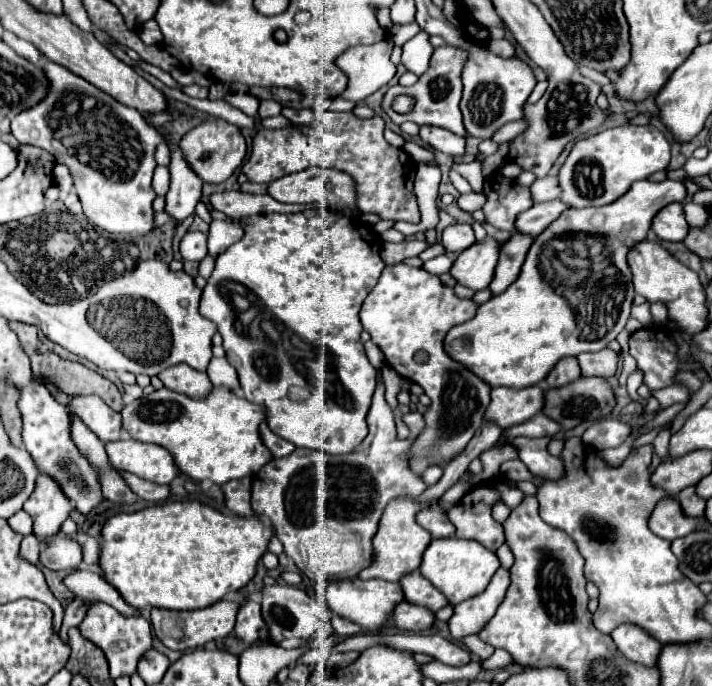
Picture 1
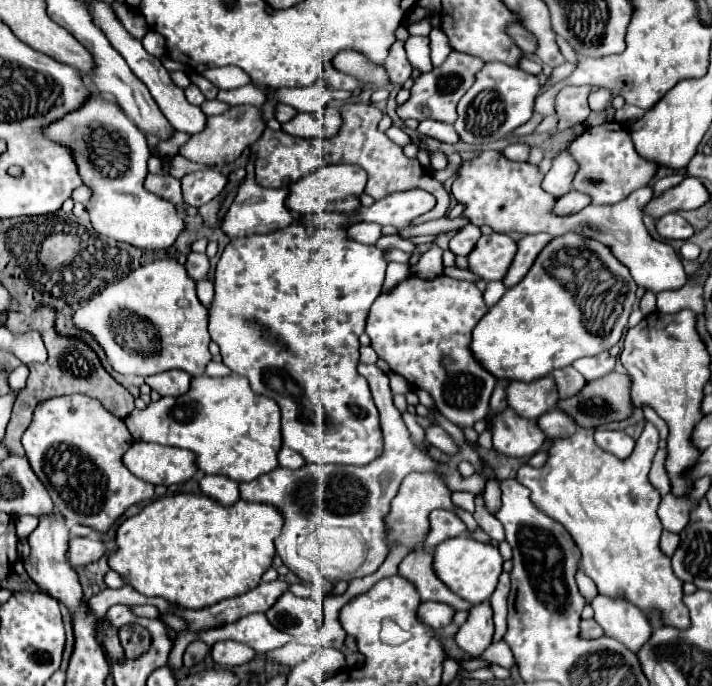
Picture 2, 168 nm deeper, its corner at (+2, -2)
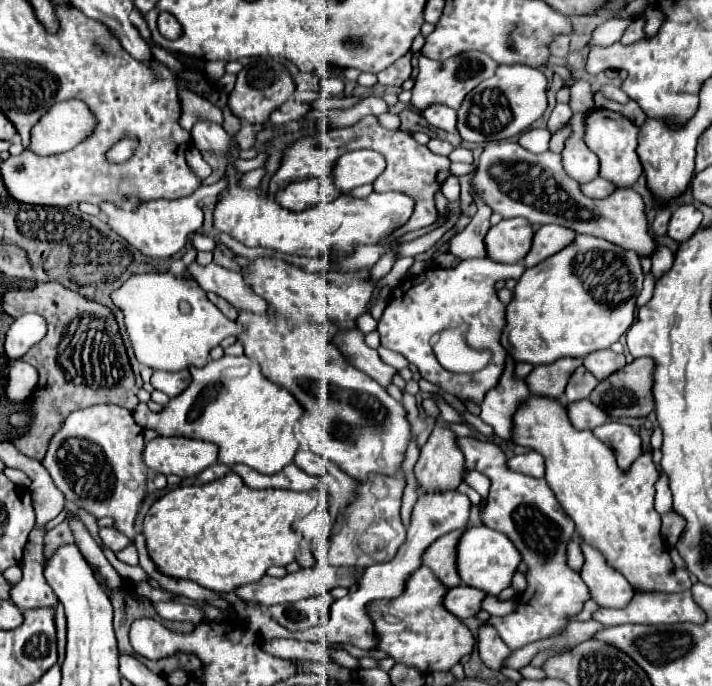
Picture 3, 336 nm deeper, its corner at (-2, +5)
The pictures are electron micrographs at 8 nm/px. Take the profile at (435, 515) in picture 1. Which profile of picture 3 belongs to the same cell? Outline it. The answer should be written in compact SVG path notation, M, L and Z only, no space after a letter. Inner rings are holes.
M451 490L451 492L429 492L419 496L419 500L413 506L413 514L411 514L411 524L407 528L407 540L405 544L399 548L397 556L389 562L383 564L373 564L369 568L365 568L357 590L349 592L345 598L335 600L331 606L331 618L323 628L317 628L317 634L321 636L321 640L327 642L339 642L339 644L353 644L361 650L375 650L377 648L377 638L375 638L375 630L373 630L373 620L369 614L369 604L375 600L393 600L399 598L405 590L405 582L409 580L409 576L421 568L421 556L423 552L443 534L457 530L457 528L465 528L467 520L469 520L469 510L471 510L471 502L465 494L461 494L459 490Z

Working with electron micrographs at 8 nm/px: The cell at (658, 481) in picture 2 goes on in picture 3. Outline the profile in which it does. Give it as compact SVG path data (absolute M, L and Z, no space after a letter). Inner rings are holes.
M661 474L661 478L659 478L659 482L655 484L655 488L657 488L655 510L657 510L659 514L671 512L673 506L671 506L671 494L669 494L669 486L667 486L667 476L665 476L665 474Z

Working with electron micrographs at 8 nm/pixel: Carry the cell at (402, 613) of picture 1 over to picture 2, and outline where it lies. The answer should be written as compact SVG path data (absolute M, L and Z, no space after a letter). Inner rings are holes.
M427 601L427 603L421 603L419 609L417 609L417 617L423 625L429 625L431 629L441 629L445 625L451 623L451 617L453 617L453 609L449 605L443 605L443 603L433 603L433 601Z

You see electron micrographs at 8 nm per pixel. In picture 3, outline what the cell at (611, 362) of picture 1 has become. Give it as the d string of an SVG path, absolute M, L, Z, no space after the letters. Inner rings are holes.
M597 350L593 354L587 354L587 358L583 360L583 366L597 380L605 380L609 374L613 374L619 368L625 366L625 356L623 354L615 354L613 350Z

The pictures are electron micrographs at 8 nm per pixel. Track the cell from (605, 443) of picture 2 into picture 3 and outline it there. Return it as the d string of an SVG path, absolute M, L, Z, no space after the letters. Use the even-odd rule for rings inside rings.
M607 422L603 426L597 426L593 434L615 452L617 464L623 472L641 456L641 438L627 424Z

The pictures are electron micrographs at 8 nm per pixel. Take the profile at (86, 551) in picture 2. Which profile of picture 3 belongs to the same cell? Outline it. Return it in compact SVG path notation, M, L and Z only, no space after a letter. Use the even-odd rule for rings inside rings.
M101 528L99 534L101 534L105 546L111 548L113 552L119 552L119 550L123 550L123 548L127 548L131 544L131 540L125 534L121 534L119 530L115 530L115 528Z

